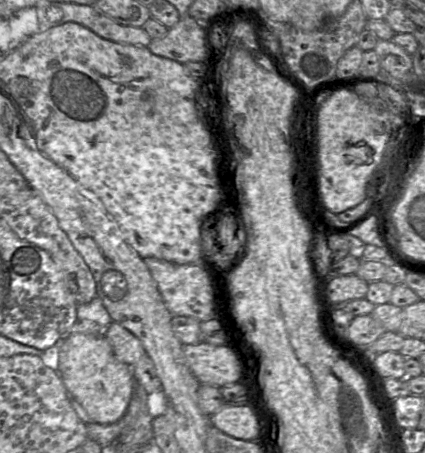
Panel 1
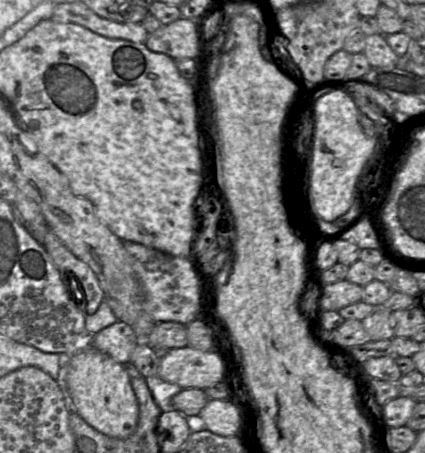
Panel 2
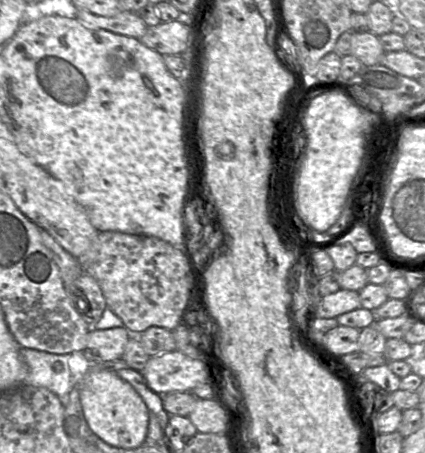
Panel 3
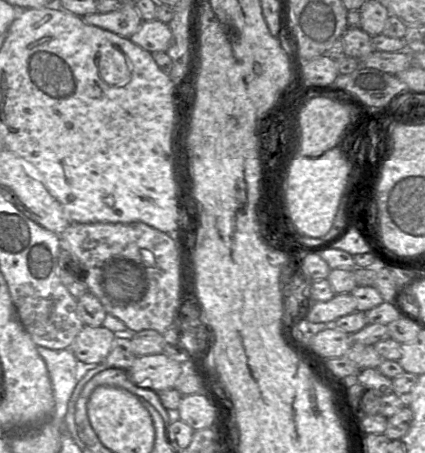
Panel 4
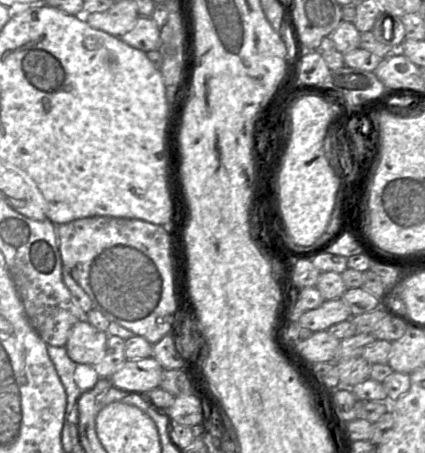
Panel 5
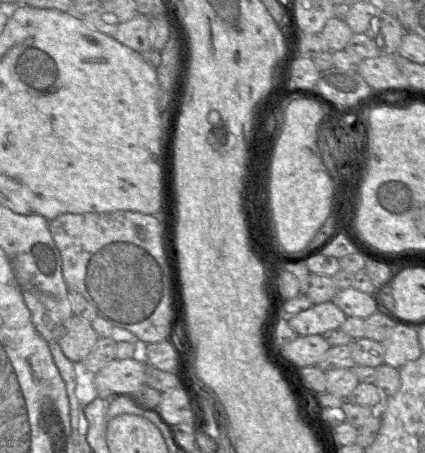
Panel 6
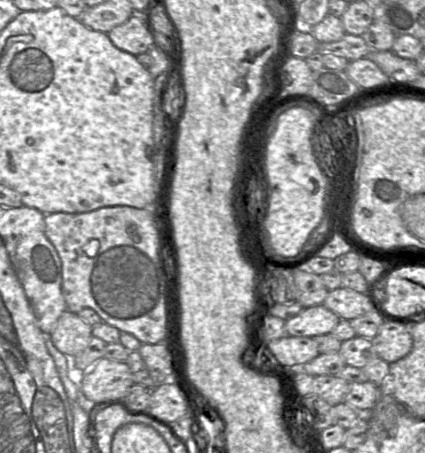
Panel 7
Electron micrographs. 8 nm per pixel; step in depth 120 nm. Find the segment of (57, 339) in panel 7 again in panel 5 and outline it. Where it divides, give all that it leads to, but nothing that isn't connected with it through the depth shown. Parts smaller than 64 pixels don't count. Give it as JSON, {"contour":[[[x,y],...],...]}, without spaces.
{"contour":[[[81,319],[70,331],[65,344],[67,354],[77,364],[93,365],[103,356],[108,336],[107,331]]]}

